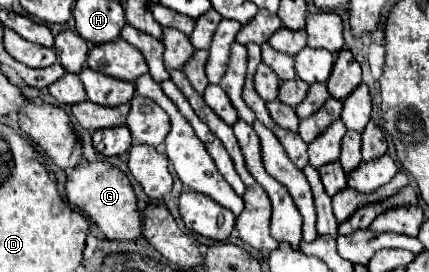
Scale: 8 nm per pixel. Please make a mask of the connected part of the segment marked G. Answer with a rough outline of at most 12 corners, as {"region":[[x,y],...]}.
{"region":[[80,162],[66,196],[108,240],[142,236],[122,170]]}

